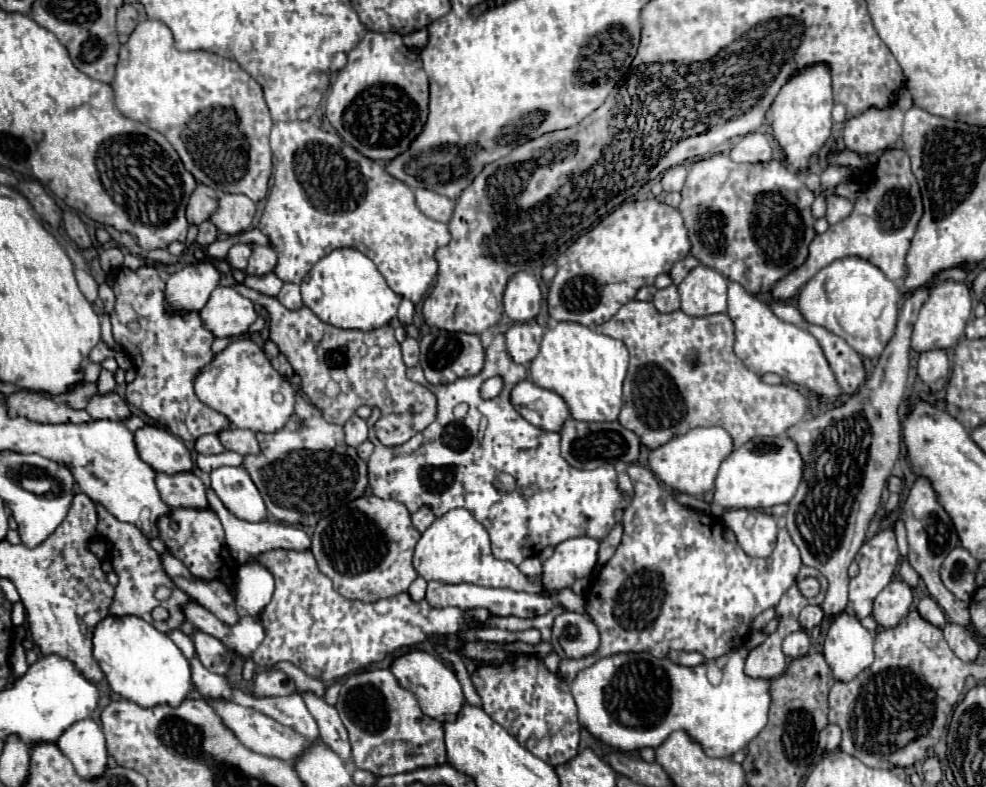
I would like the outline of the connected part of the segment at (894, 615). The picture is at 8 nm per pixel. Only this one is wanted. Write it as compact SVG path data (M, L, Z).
M891 581L873 601L871 617L881 627L895 627L907 615L911 605L911 587L905 581Z

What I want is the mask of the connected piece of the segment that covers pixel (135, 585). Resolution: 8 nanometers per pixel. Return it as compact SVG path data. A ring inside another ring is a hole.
M97 505L97 511L99 511L99 525L97 525L97 533L101 537L105 537L109 543L111 543L111 563L113 563L113 569L119 577L119 585L115 587L115 597L113 597L113 603L109 607L109 613L111 615L117 615L117 617L123 617L123 615L135 615L135 617L141 617L143 621L155 625L159 631L163 633L169 633L171 629L177 629L185 619L183 619L183 611L179 611L179 603L187 603L187 595L183 595L183 591L179 591L171 579L167 579L167 573L163 571L163 565L161 565L161 559L159 559L159 553L155 549L151 549L149 545L149 539L131 523L121 523L119 519L115 519L103 505ZM157 587L169 587L171 589L171 597L167 601L159 601L155 597L155 591ZM155 607L165 607L169 611L169 619L167 621L153 621L151 617L151 611Z

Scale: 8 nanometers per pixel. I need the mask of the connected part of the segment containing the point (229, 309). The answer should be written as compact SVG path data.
M219 285L199 311L203 327L215 337L239 337L257 319L253 303L233 287Z

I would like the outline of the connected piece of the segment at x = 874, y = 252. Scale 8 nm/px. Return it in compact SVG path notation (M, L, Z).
M903 149L885 151L877 159L875 175L877 175L875 185L869 191L859 195L851 215L845 217L843 221L831 225L825 233L817 235L809 245L809 255L807 255L805 263L801 267L793 269L789 275L785 275L783 279L779 279L773 285L773 289L771 289L773 299L777 299L777 301L793 299L799 293L801 285L805 285L819 269L823 269L823 267L831 265L835 259L843 259L847 255L861 257L861 259L873 263L891 281L899 281L905 277L905 255L909 251L917 223L923 215L921 191L919 191L915 175L911 173L909 157Z

